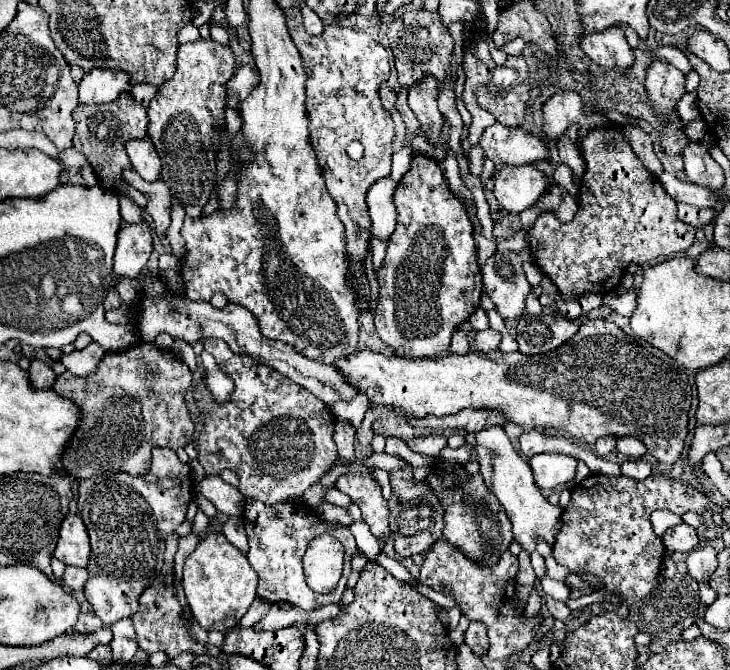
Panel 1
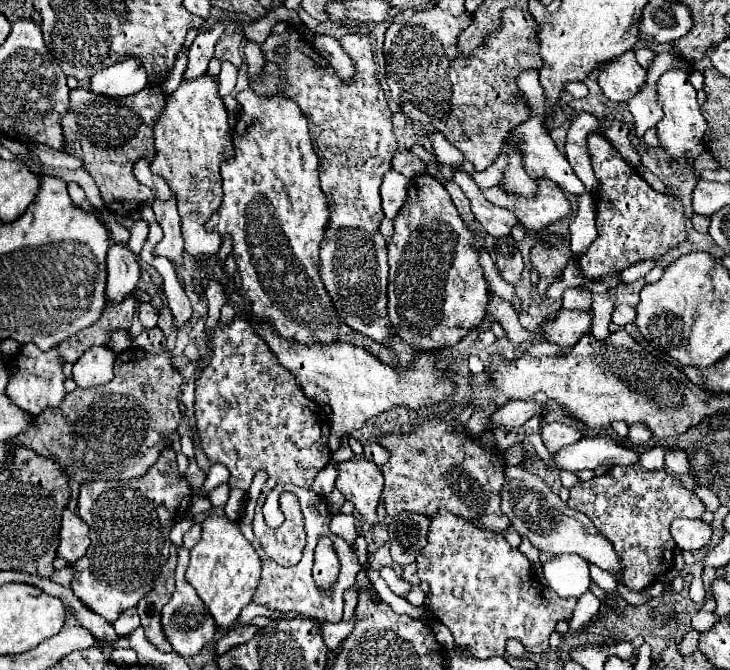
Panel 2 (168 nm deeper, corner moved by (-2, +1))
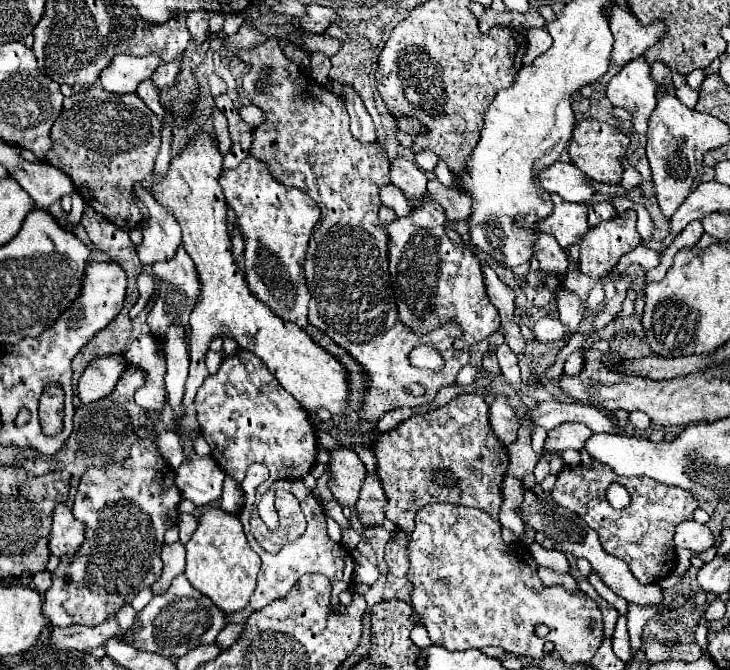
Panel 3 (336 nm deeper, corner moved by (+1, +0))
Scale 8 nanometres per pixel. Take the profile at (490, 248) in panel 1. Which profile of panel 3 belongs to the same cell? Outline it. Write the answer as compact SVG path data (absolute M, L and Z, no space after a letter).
M540 232L538 242L534 246L534 254L536 254L536 258L540 262L540 268L544 272L552 272L556 276L566 276L570 256L558 246L554 236L550 236L546 232Z

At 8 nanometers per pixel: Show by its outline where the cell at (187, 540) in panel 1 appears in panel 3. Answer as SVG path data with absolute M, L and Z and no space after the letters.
M180 514L178 516L178 528L180 528L180 542L186 544L196 530L196 518L192 514Z

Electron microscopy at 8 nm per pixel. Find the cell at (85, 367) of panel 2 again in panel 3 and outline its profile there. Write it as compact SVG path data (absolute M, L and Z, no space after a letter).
M124 356L114 358L100 358L94 366L86 368L80 382L78 382L78 398L82 404L90 404L94 400L106 398L114 392L122 372L126 368Z

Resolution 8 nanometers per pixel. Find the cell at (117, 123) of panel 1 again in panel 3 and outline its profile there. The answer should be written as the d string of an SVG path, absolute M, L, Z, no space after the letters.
M88 88L64 98L64 108L52 126L54 146L46 162L66 172L76 192L88 206L104 214L122 230L134 230L142 222L132 188L136 182L150 178L154 160L160 150L162 124L136 94L114 94L104 88Z

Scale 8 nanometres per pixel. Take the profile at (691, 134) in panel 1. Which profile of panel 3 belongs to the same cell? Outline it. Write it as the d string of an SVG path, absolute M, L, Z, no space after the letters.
M640 56L628 62L608 84L608 100L632 114L632 124L638 134L646 134L648 118L656 108L658 84L650 76L650 64Z

